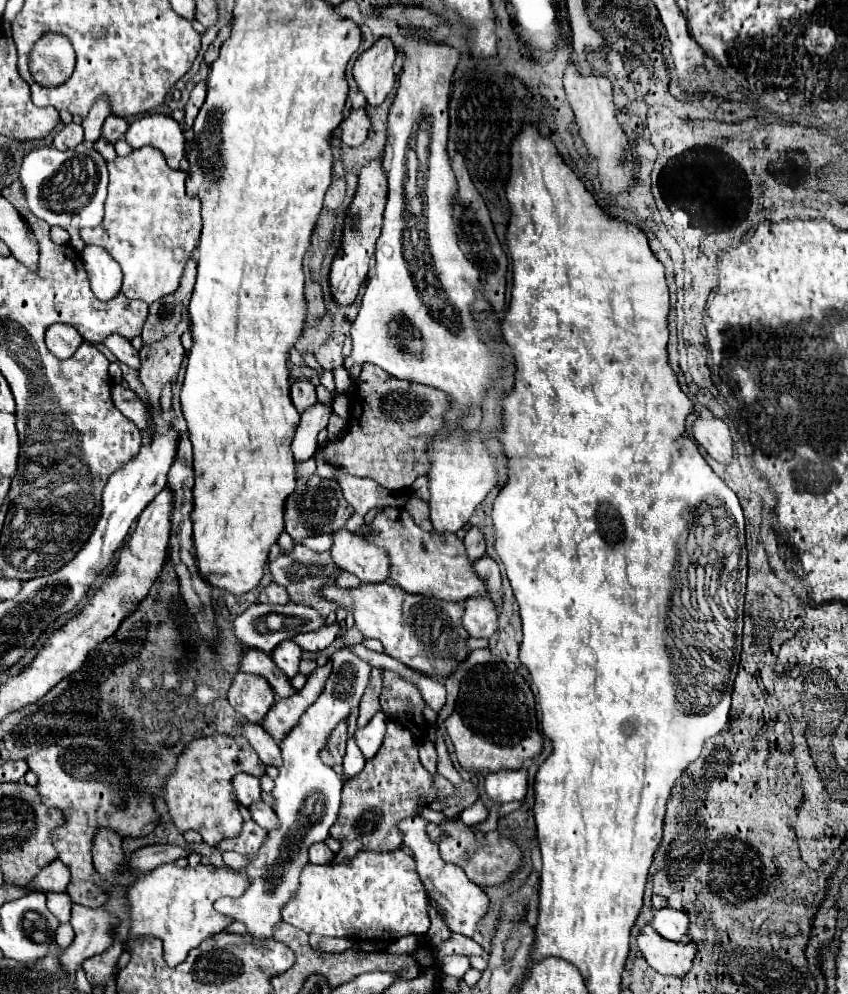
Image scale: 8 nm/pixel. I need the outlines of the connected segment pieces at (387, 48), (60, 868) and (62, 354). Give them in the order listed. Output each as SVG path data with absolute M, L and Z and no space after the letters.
M380 37L366 53L362 53L352 67L354 81L366 97L366 105L382 105L392 93L394 73L394 45L390 37Z
M52 861L30 881L30 887L44 891L66 891L68 883L70 883L70 869L66 869L62 861Z
M54 323L46 331L46 345L58 359L68 359L84 343L82 335L66 323Z

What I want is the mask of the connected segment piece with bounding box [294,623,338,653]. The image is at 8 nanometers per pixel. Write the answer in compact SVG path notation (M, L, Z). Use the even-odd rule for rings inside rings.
M334 623L334 625L330 625L330 627L324 625L324 627L318 629L318 631L300 633L300 635L294 637L294 641L296 641L302 649L306 649L306 651L316 651L316 653L320 653L320 651L324 651L324 649L336 639L336 635L338 635L338 625Z

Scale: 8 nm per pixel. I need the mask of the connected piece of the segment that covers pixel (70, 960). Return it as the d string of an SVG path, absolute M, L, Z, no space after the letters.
M74 905L70 923L76 937L72 945L60 953L58 963L68 977L76 977L76 971L88 957L104 953L112 945L112 927L118 921L108 913L102 913L102 909Z

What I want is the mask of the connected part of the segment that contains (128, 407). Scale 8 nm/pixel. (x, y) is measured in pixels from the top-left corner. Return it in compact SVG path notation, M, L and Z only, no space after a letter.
M114 387L112 389L112 401L114 405L130 419L134 421L140 429L146 427L146 421L148 421L148 413L146 413L146 407L142 403L142 399L132 391L132 389L124 389L124 387Z

